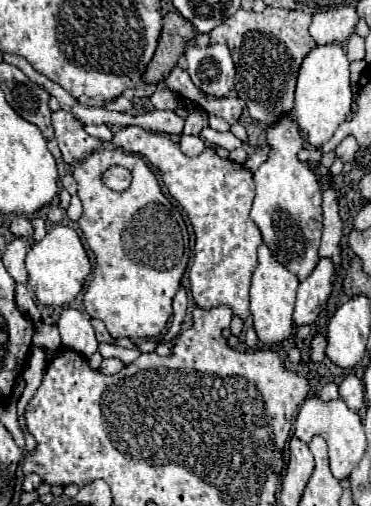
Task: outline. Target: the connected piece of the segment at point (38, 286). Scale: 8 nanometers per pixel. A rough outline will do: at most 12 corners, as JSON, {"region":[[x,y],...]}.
{"region":[[55,224],[27,254],[39,304],[65,306],[91,262],[79,234]]}

